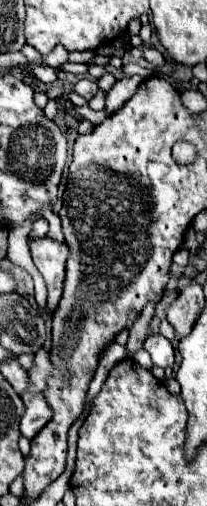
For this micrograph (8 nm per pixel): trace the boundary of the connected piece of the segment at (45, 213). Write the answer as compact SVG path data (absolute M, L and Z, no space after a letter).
M47 206L47 208L43 208L41 210L41 214L37 214L37 218L45 218L48 220L49 229L51 232L54 232L54 239L59 242L65 242L64 234L62 232L61 220L53 210L51 210L51 206Z

